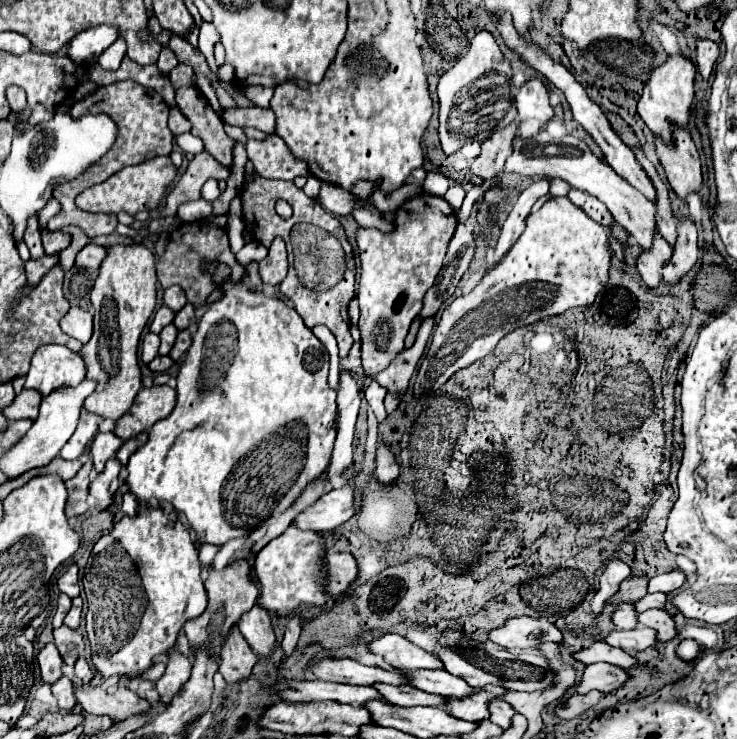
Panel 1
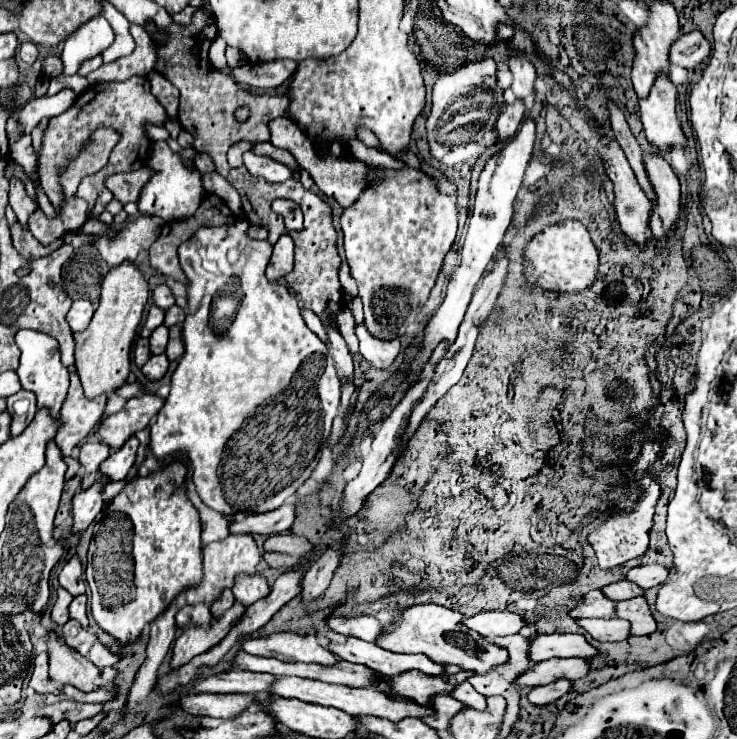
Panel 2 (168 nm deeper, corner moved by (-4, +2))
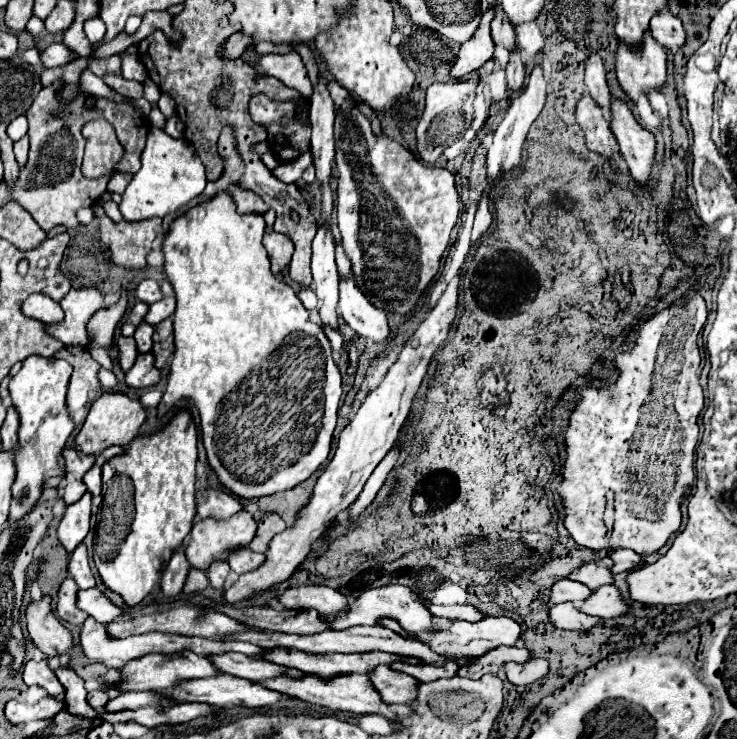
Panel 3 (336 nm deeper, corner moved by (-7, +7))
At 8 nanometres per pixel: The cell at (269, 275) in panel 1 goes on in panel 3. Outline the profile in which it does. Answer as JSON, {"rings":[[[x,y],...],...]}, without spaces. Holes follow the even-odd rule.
{"rings":[[[268,231],[264,235],[264,247],[268,251],[268,257],[272,261],[272,273],[280,273],[292,259],[292,251],[294,251],[294,243],[290,241],[290,237],[286,237],[284,233],[276,233],[276,231]]]}

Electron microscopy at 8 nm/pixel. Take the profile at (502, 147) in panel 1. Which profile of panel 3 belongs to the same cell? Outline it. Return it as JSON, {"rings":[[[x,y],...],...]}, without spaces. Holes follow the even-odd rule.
{"rings":[[[516,49],[516,53],[510,55],[510,63],[508,63],[508,69],[506,69],[506,81],[508,81],[508,91],[512,93],[520,93],[522,85],[524,85],[524,65],[522,65],[522,59],[520,59],[520,53]]]}

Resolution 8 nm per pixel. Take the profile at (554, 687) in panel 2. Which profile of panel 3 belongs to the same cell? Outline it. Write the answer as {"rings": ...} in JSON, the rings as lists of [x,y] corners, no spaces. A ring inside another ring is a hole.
{"rings":[[[534,659],[534,661],[528,661],[524,665],[520,665],[520,663],[506,663],[504,671],[506,671],[508,681],[512,685],[528,687],[534,681],[540,681],[540,679],[544,679],[548,675],[548,661],[546,659]]]}

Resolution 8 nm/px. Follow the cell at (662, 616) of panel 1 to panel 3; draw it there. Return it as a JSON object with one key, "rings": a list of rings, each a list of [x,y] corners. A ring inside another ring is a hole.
{"rings":[[[606,585],[606,587],[596,589],[590,601],[584,601],[580,609],[600,619],[614,619],[614,617],[626,615],[630,611],[630,605],[624,601],[620,589],[616,589],[614,585]]]}

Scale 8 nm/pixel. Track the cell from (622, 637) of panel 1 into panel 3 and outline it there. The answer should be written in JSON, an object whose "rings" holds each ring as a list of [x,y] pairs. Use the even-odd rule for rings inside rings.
{"rings":[[[560,603],[550,607],[550,619],[558,629],[572,629],[572,631],[590,631],[600,623],[598,617],[582,613],[574,603]]]}

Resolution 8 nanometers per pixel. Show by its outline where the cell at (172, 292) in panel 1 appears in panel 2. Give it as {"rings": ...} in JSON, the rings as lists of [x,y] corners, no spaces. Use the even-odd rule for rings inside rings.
{"rings":[[[159,284],[159,286],[151,292],[151,300],[153,300],[155,306],[159,306],[159,308],[163,308],[163,310],[167,310],[169,306],[175,304],[175,298],[173,298],[171,290],[169,290],[165,284]]]}

